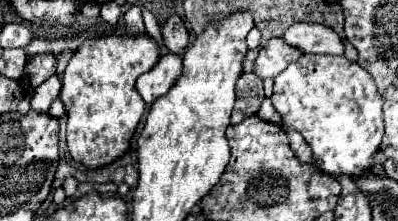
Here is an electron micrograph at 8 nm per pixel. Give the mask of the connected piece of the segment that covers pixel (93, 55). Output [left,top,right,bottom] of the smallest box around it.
[61,32,159,168]

